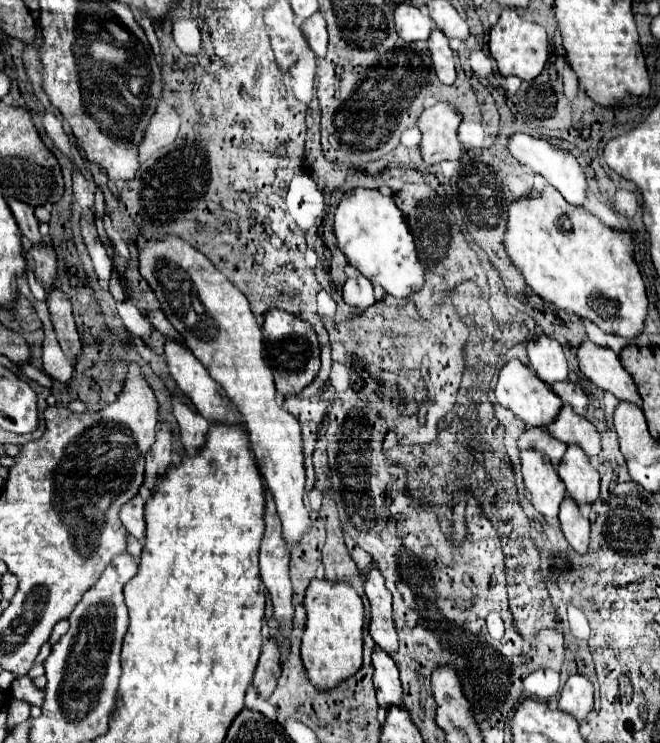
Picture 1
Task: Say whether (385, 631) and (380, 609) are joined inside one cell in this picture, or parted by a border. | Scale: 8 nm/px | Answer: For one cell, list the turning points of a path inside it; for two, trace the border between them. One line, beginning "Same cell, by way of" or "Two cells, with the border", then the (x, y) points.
Same cell, by way of (382, 624)

